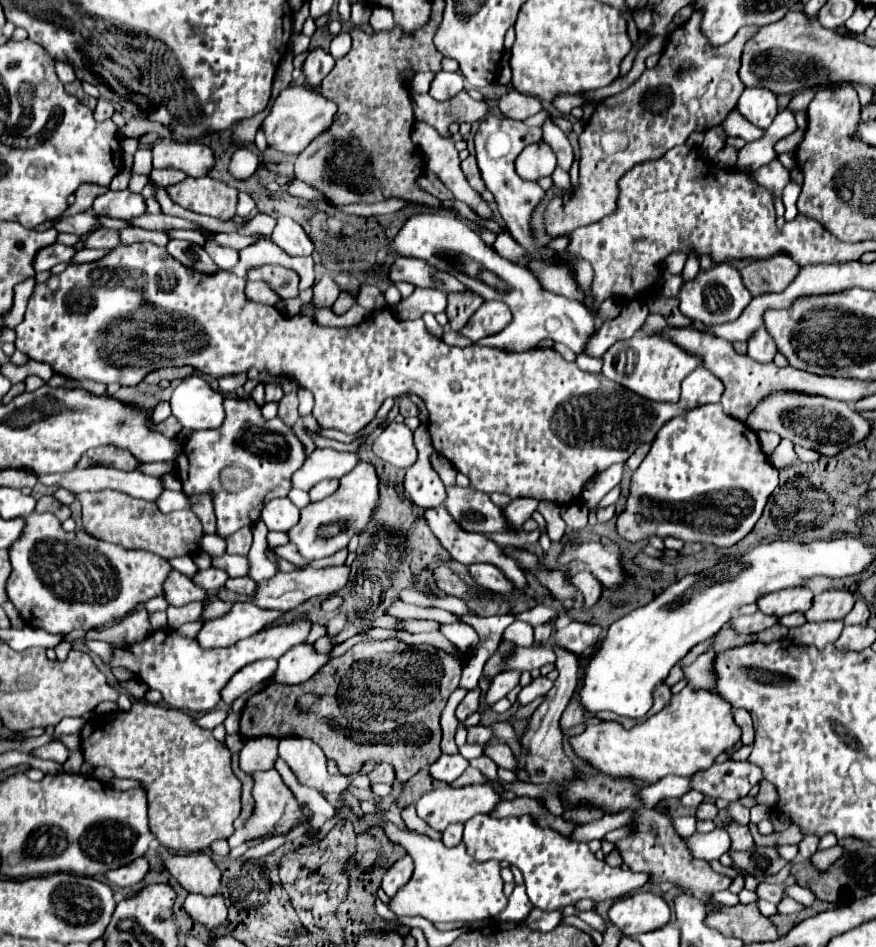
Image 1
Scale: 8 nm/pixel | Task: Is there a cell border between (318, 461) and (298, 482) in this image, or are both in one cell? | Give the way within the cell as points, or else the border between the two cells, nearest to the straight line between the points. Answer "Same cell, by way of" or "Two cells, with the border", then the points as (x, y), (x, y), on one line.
Same cell, by way of (310, 473)

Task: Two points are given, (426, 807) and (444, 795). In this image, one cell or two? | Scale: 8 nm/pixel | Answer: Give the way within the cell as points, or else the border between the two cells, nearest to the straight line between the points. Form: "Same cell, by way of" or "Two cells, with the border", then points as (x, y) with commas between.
Same cell, by way of (435, 799)

